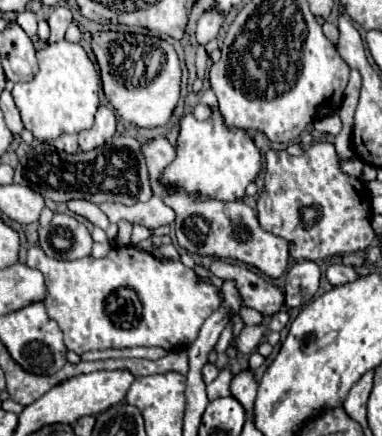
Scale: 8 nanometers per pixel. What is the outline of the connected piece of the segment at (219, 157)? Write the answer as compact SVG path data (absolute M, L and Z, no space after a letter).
M206 89L201 99L212 109L212 115L206 121L196 121L194 117L182 119L176 159L164 171L164 181L184 187L186 191L196 191L202 197L214 197L220 201L238 201L244 197L246 185L256 181L256 177L260 175L262 153L242 129L230 129L224 125L212 89Z

